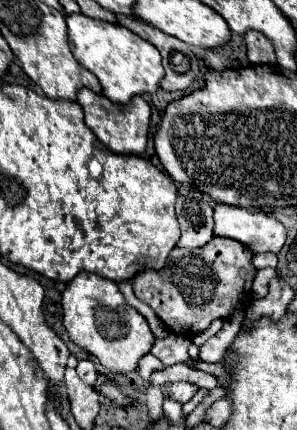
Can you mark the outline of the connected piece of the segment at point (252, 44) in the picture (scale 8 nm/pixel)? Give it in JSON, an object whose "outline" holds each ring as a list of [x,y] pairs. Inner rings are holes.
{"outline":[[[248,31],[244,35],[248,47],[248,61],[250,65],[272,65],[276,63],[276,53],[272,41],[260,31]]]}

